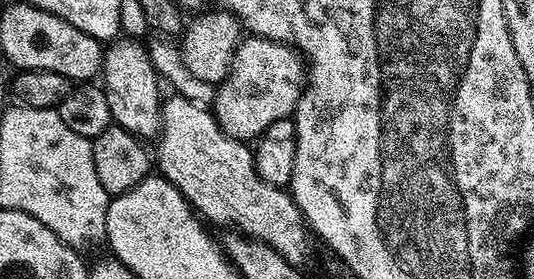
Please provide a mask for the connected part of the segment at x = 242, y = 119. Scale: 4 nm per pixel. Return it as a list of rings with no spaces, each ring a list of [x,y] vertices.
[[[259,35],[242,38],[232,57],[231,67],[215,89],[213,114],[223,132],[234,139],[258,140],[273,121],[294,116],[297,101],[307,81],[305,60],[287,43],[262,39]]]

